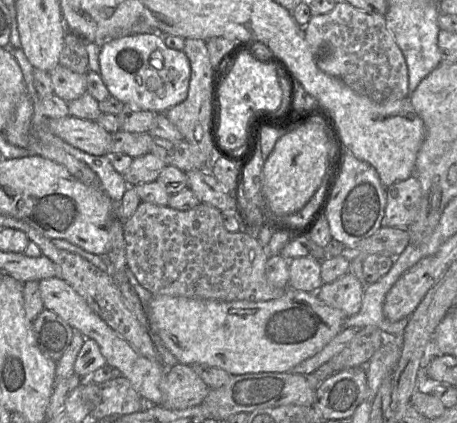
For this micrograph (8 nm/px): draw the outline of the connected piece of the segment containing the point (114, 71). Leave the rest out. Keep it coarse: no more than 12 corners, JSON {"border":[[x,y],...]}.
{"border":[[159,33],[104,43],[99,74],[125,105],[166,113],[188,96],[183,50]]}

